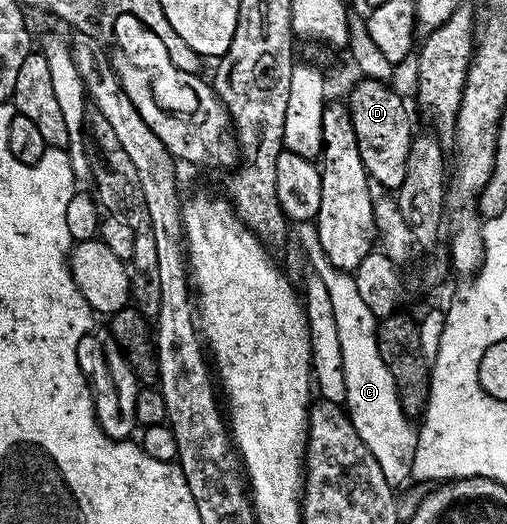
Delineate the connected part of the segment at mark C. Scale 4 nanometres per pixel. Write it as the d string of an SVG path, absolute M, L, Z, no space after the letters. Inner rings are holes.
M316 221L298 222L295 230L297 242L309 261L308 265L317 270L323 278L331 296L332 311L335 312L339 344L342 348L343 377L346 381L346 398L343 406L348 411L363 444L367 444L371 456L379 460L379 468L383 468L383 476L387 476L389 485L394 488L400 487L400 482L408 483L411 478L411 464L415 460L417 447L417 430L401 406L401 397L397 395L393 373L387 368L387 364L383 364L383 356L377 343L379 318L359 296L354 275L350 271L335 268L335 264L327 260L327 252L323 252L323 244L319 244Z

